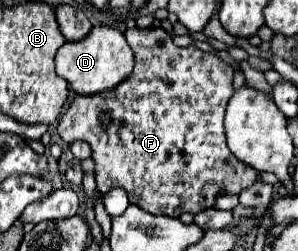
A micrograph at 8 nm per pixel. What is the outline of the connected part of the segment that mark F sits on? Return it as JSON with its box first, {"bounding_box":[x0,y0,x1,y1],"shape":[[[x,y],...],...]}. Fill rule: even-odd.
{"bounding_box":[57,27,257,217],"shape":[[[135,27],[135,29],[127,29],[125,37],[127,37],[127,43],[129,43],[131,51],[135,53],[135,69],[133,69],[131,79],[123,81],[119,87],[115,87],[115,89],[109,91],[109,93],[99,93],[99,95],[89,95],[89,97],[77,95],[75,101],[71,103],[71,107],[67,109],[67,113],[61,117],[59,127],[57,127],[57,133],[61,135],[61,139],[63,139],[65,143],[85,141],[85,143],[91,145],[93,161],[95,161],[95,181],[97,181],[97,189],[99,189],[101,193],[107,193],[107,191],[111,191],[113,187],[121,187],[121,189],[127,193],[129,203],[137,205],[139,209],[143,209],[143,211],[147,211],[147,213],[151,213],[151,215],[179,217],[179,215],[183,215],[183,213],[193,213],[193,215],[197,215],[197,213],[209,209],[209,207],[215,203],[215,199],[219,197],[219,193],[223,193],[223,191],[225,191],[225,193],[241,193],[243,189],[251,187],[253,181],[257,179],[257,173],[255,173],[251,167],[245,167],[243,163],[239,163],[239,161],[231,155],[231,151],[229,151],[229,147],[227,147],[227,143],[225,143],[225,131],[223,131],[223,117],[225,117],[227,101],[231,99],[231,95],[233,95],[233,91],[235,91],[233,85],[231,85],[231,83],[233,83],[233,67],[227,65],[221,57],[217,57],[217,55],[213,55],[213,53],[205,53],[205,51],[197,49],[195,45],[177,47],[177,45],[171,41],[171,37],[169,37],[161,27],[157,27],[157,29],[137,29],[137,27]],[[99,113],[107,113],[107,115],[111,117],[111,123],[107,125],[107,129],[105,129],[105,125],[101,123]]]}

